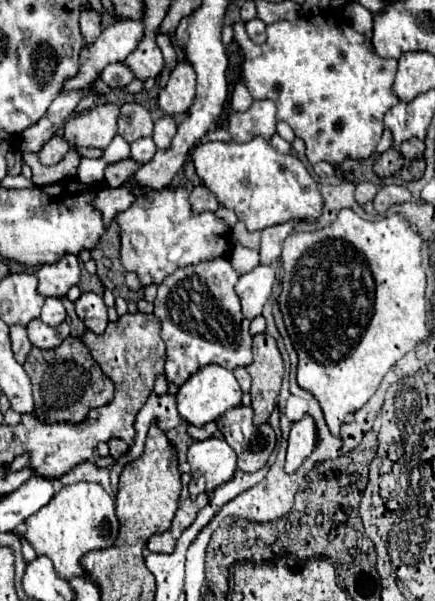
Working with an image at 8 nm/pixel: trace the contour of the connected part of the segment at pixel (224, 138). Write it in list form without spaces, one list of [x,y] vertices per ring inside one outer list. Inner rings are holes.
[[[218,127],[214,132],[207,132],[196,144],[208,141],[231,142],[232,138],[226,127]]]

